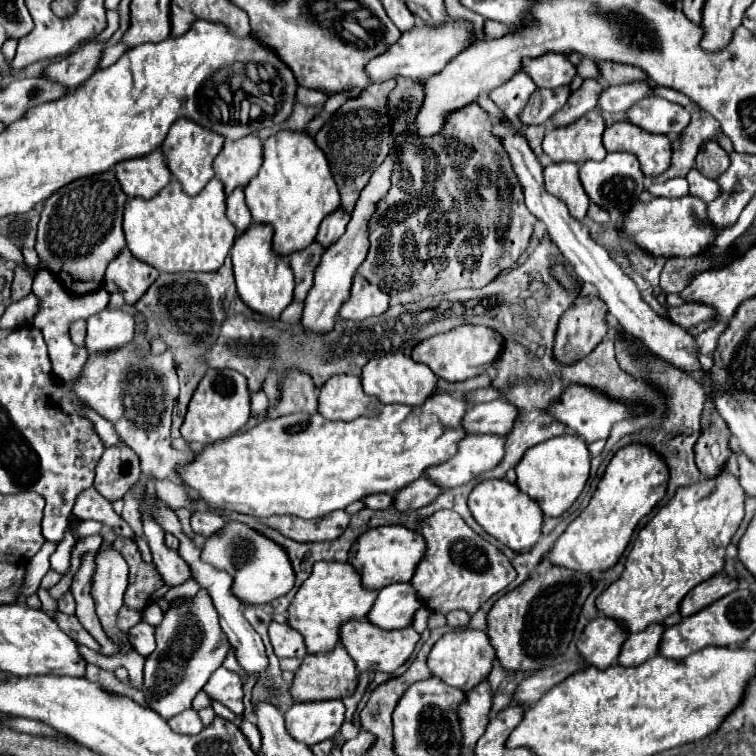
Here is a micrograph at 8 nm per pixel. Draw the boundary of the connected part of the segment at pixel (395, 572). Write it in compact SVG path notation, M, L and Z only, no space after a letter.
M379 526L379 528L367 530L353 544L349 562L361 574L365 588L381 590L385 584L375 584L375 582L391 582L391 584L409 582L425 552L427 552L425 538L417 530L409 530L405 526Z

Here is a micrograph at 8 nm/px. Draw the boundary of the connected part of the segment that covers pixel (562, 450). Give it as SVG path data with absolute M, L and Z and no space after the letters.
M561 434L525 452L521 462L515 466L517 486L539 504L545 516L561 516L573 506L573 502L583 492L585 482L589 478L589 468L591 468L591 454L587 450L585 440L581 436Z

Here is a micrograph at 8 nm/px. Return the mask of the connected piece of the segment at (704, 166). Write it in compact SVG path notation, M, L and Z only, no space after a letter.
M715 140L705 142L697 154L697 170L717 180L727 168L729 168L729 154Z

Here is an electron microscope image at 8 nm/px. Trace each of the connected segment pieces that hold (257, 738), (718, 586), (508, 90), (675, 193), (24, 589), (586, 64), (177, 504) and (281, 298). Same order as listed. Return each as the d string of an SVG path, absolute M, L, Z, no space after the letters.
M241 718L239 728L249 741L252 750L257 754L261 748L261 735L256 724Z
M717 574L717 576L709 578L709 580L705 580L705 582L697 584L697 588L693 588L693 590L685 596L685 600L681 600L681 604L679 604L679 614L681 614L683 618L693 616L693 614L697 614L699 610L707 608L709 604L713 604L715 600L719 600L719 598L727 596L729 592L733 592L737 586L739 586L739 582L727 578L725 574Z
M519 70L509 82L497 86L495 90L491 90L489 98L501 108L501 112L511 120L517 122L517 116L521 112L521 108L527 104L529 96L537 90L535 82L529 80L529 76Z
M673 178L663 184L653 184L647 188L651 196L661 196L661 198L681 198L687 196L687 180L685 178Z
M43 544L43 548L27 562L27 572L23 578L23 586L19 590L21 600L27 600L31 594L37 592L41 578L49 570L49 556L55 552L55 548L57 548L57 544Z
M581 58L581 64L577 66L577 74L587 80L587 78L593 78L593 80L599 80L601 78L601 72L597 68L597 64L593 64L593 60L589 58Z
M153 480L153 486L155 486L157 496L161 496L161 500L169 502L169 506L173 510L189 508L189 500L185 500L185 488L181 488L179 484L169 482L169 480Z
M253 222L247 228L247 232L237 234L235 244L231 248L231 258L233 258L235 280L237 280L237 292L241 300L255 312L267 314L271 318L279 318L281 312L293 300L295 282L293 282L293 270L289 266L289 260L273 250L273 226Z

